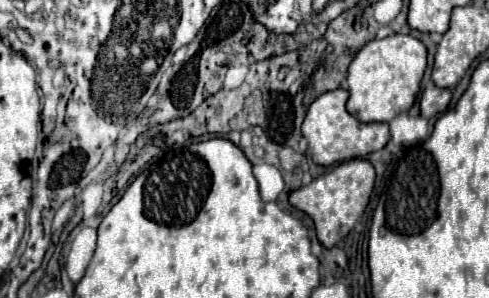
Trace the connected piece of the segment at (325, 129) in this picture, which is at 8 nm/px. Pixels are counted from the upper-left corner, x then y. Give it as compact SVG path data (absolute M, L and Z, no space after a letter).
M345 89L329 91L321 97L317 97L303 121L303 137L309 143L309 155L313 163L329 167L339 161L349 159L363 159L365 155L379 151L389 141L389 125L387 123L361 123L357 121L347 109L345 103L349 99L349 93Z

